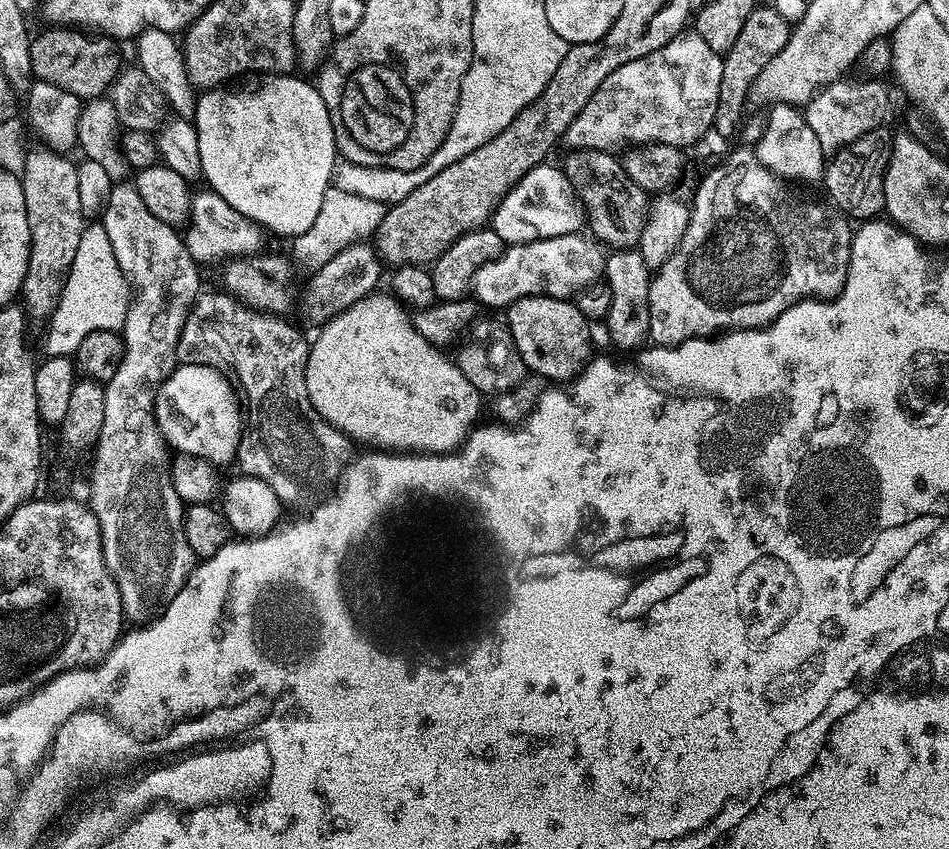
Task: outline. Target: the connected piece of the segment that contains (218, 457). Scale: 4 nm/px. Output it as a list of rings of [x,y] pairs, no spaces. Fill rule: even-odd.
[[[199,362],[178,365],[156,392],[154,423],[163,443],[169,449],[177,448],[179,455],[197,456],[214,466],[236,460],[242,431],[240,405],[228,379],[217,367]]]

